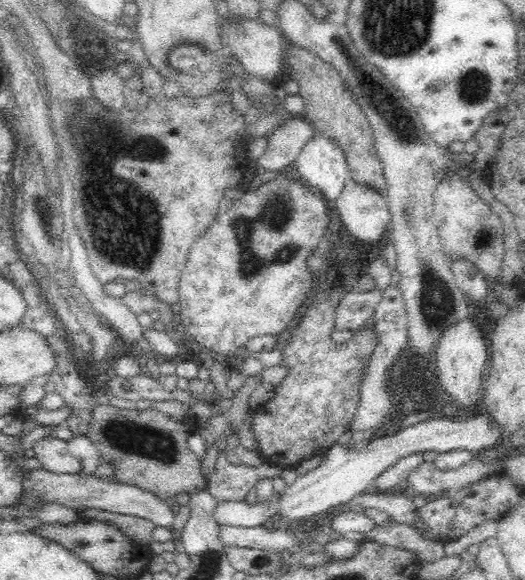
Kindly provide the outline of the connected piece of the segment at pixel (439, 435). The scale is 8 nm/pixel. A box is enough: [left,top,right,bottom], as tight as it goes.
[213,414,509,527]

